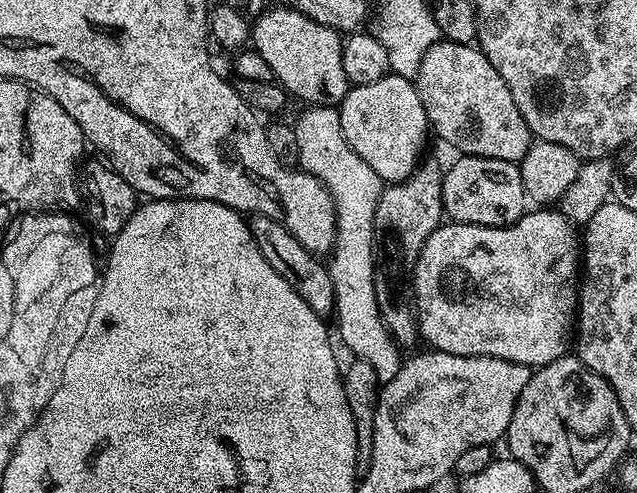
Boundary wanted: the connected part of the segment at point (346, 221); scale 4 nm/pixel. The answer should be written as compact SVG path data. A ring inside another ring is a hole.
M309 105L305 110L308 111L294 122L300 157L298 166L307 174L313 174L328 189L336 205L336 242L330 251L332 262L327 263L334 284L336 301L334 319L336 318L337 331L335 330L335 333L338 338L340 333L340 338L344 341L345 348L352 353L353 359L370 364L370 368L374 368L381 383L389 382L394 380L394 376L398 376L402 350L386 328L378 312L378 300L374 296L374 212L378 208L378 200L386 183L378 176L378 172L374 172L374 168L370 168L370 164L366 164L366 160L362 160L362 156L358 156L358 152L354 152L354 148L350 148L346 136L342 136L340 112L336 106Z

